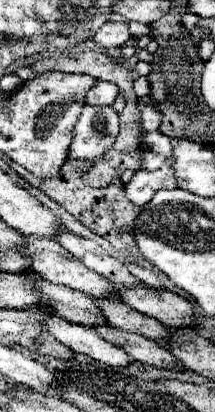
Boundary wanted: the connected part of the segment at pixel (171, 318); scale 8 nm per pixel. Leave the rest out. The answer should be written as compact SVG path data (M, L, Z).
M117 286L117 290L121 290L121 302L153 316L163 326L195 326L193 306L171 290L149 286L145 290L141 290L141 286Z

